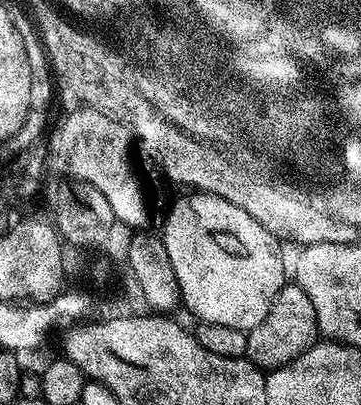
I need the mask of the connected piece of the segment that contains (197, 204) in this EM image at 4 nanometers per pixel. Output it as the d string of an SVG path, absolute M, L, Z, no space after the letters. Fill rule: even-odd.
M187 192L184 198L179 198L171 206L171 211L167 214L167 219L163 222L163 230L161 229L161 237L165 244L165 252L169 252L169 264L173 266L173 272L177 278L179 285L179 297L182 305L188 306L193 313L196 314L200 323L208 322L209 324L221 324L228 328L235 328L239 330L252 330L257 324L261 324L261 320L265 320L265 316L269 312L269 308L273 304L277 292L281 292L281 288L288 285L289 282L289 266L283 263L283 250L284 247L280 241L269 234L257 222L253 220L249 213L245 212L242 208L237 208L236 205L229 203L228 200L223 200L219 196L204 194L200 192Z

